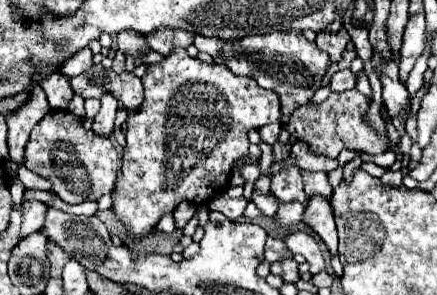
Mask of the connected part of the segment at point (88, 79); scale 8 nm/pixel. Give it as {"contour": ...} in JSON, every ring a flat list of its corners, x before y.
{"contour":[[94,64,90,70,82,72,80,76,70,78,70,84,74,92,82,94,84,98,102,98,104,94,110,92,118,100,122,80,114,70,104,70,102,64]]}

